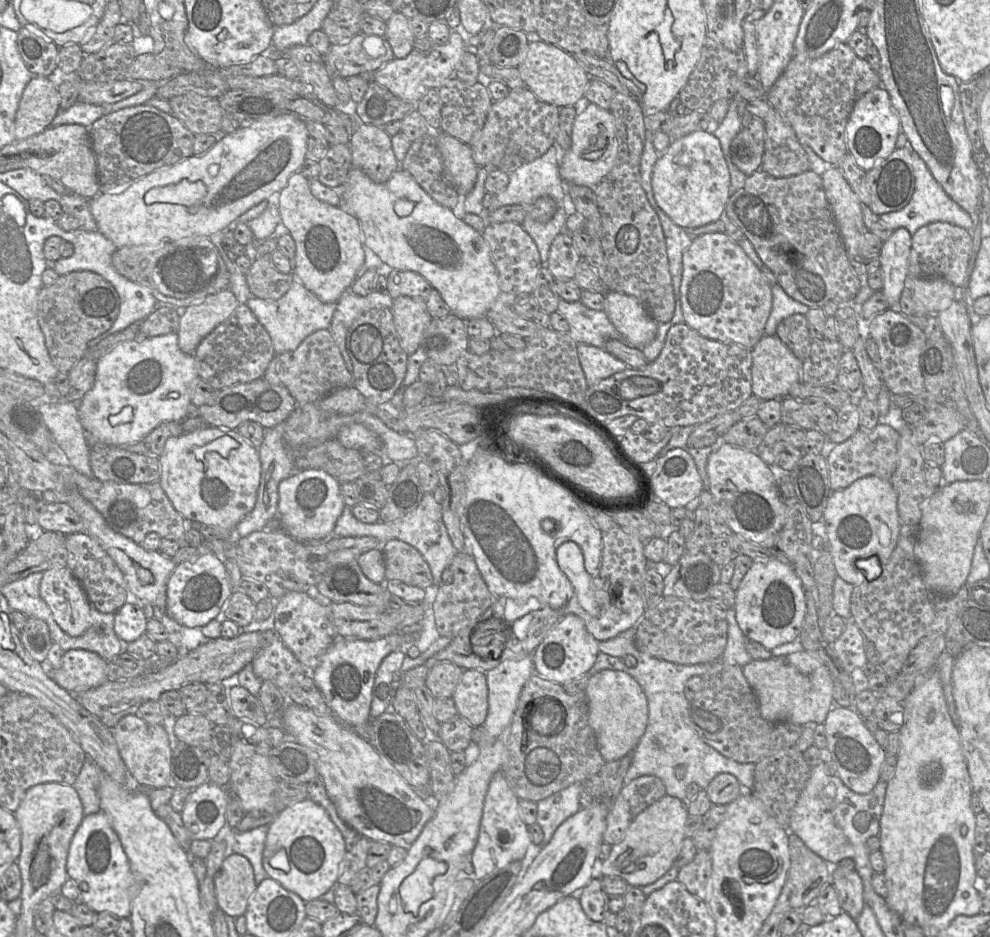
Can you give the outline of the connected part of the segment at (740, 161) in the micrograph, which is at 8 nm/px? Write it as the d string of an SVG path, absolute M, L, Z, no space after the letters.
M747 116L742 129L730 144L733 163L747 176L762 169L764 146L764 121L756 116Z

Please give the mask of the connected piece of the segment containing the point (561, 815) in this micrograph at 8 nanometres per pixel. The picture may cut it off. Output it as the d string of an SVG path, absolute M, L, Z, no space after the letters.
M577 782L537 802L537 823L544 833L541 847L552 839L557 828L567 818L581 809L579 802L581 789L583 782Z

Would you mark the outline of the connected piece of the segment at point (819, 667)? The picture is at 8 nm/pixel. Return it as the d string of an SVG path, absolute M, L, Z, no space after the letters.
M805 650L767 660L752 659L743 674L753 689L762 717L769 722L805 725L824 723L833 703L833 681L828 668Z

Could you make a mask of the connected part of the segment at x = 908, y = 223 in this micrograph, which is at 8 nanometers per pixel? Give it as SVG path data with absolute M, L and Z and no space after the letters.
M912 150L912 165L915 188L911 200L903 209L879 216L882 223L892 231L901 227L906 228L911 235L920 227L937 221L948 222L969 231L973 223L970 214L948 196L935 180L926 163L914 150Z

